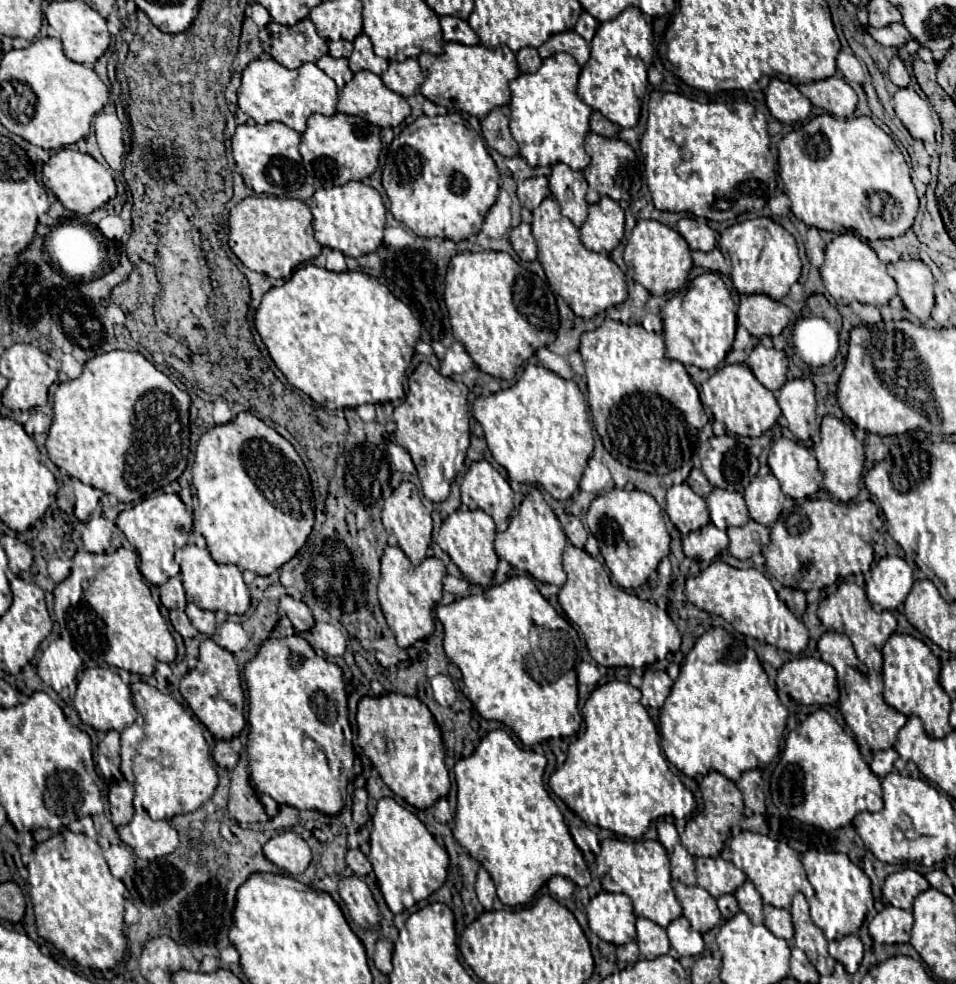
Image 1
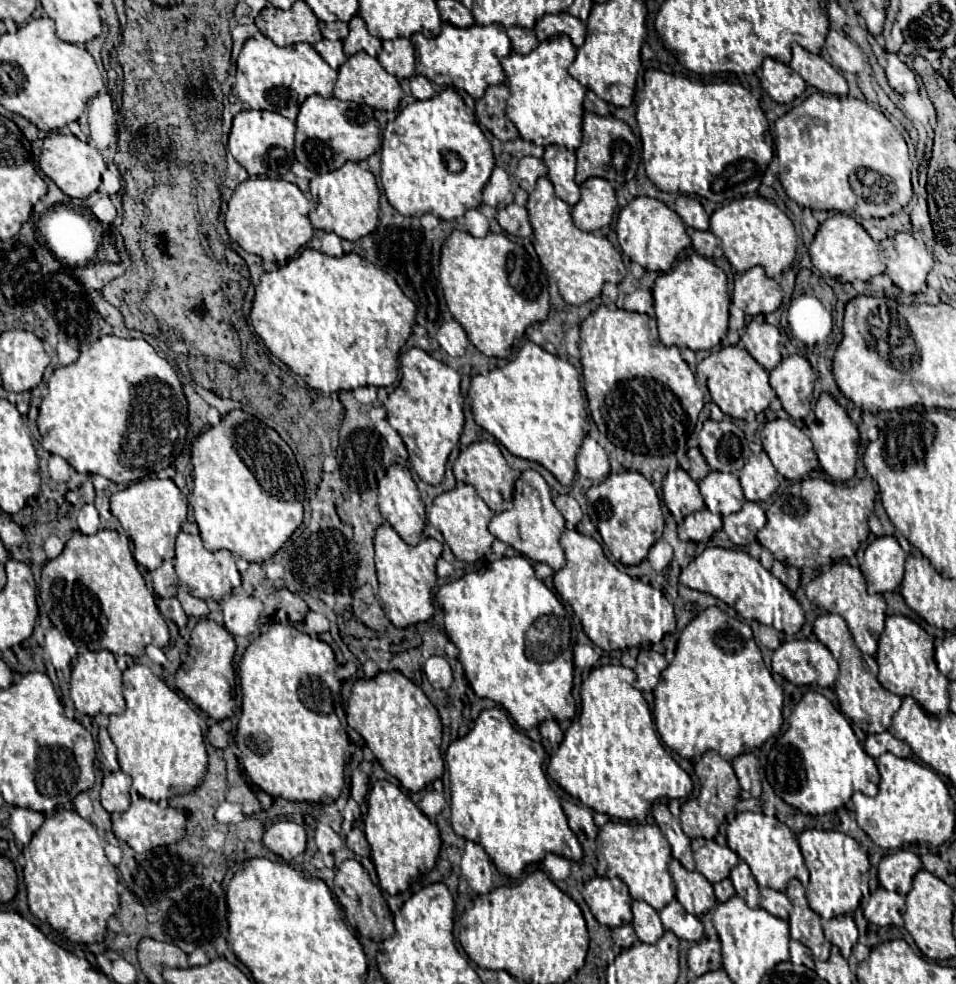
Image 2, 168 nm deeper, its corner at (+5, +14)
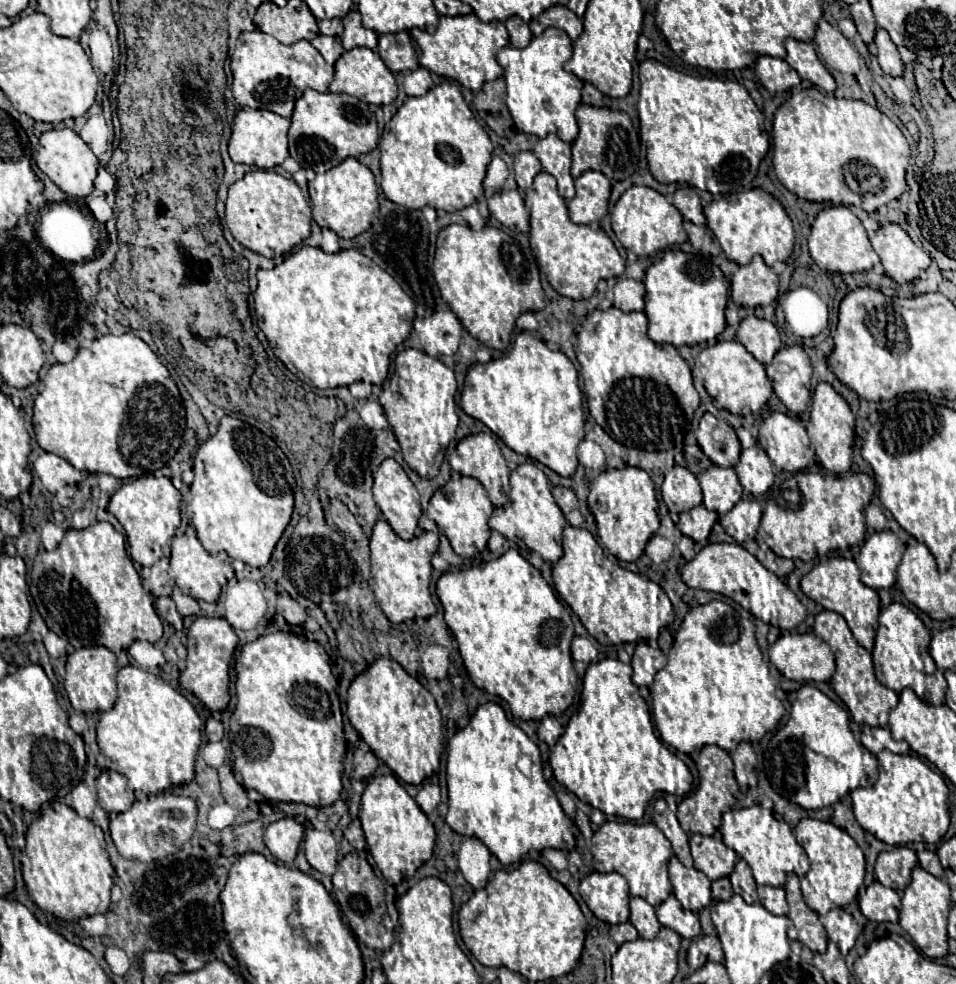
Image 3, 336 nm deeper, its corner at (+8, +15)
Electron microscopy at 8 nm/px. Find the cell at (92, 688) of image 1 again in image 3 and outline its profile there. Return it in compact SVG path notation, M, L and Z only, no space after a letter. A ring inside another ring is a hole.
M90 646L78 648L68 656L66 662L66 678L64 688L68 692L70 704L74 710L80 712L106 712L114 706L118 692L116 692L116 656L104 646Z

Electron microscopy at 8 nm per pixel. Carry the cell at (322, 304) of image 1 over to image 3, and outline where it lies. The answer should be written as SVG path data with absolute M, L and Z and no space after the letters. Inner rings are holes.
M302 246L298 252L290 254L282 264L274 266L272 270L258 270L258 288L254 292L254 310L258 316L258 326L266 334L270 348L274 350L276 358L302 382L308 380L316 388L338 388L338 386L350 386L354 382L370 382L370 384L382 384L388 376L390 368L390 356L396 350L398 344L402 344L410 330L415 318L415 304L410 300L410 296L402 290L402 286L378 264L374 264L370 258L360 254L358 250L340 250L338 254L326 254L320 248L312 246Z

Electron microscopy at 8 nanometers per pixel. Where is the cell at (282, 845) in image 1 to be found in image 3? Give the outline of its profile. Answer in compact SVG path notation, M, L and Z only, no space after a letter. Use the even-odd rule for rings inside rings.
M284 818L266 828L264 842L274 858L278 858L284 864L290 864L298 854L302 836L304 828L294 818Z

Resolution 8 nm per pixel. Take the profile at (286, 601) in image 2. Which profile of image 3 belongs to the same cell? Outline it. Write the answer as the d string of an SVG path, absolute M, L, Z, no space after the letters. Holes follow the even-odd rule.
M286 592L278 594L278 612L286 618L288 624L304 624L308 618L306 610Z

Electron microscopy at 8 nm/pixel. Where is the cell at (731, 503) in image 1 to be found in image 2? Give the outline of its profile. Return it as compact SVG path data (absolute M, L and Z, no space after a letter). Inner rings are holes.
M711 471L705 479L699 481L699 489L711 513L731 515L737 513L745 503L743 489L733 473Z

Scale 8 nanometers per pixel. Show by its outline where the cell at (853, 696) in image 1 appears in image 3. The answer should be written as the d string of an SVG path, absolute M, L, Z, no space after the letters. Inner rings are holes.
M824 610L816 616L814 622L814 634L822 638L834 652L836 656L836 674L832 676L830 684L834 692L840 696L840 700L848 706L852 720L858 724L866 724L872 728L886 726L888 724L888 714L890 710L898 704L898 694L884 684L880 684L874 676L874 664L872 664L872 654L864 650L852 636L846 620L830 610Z

